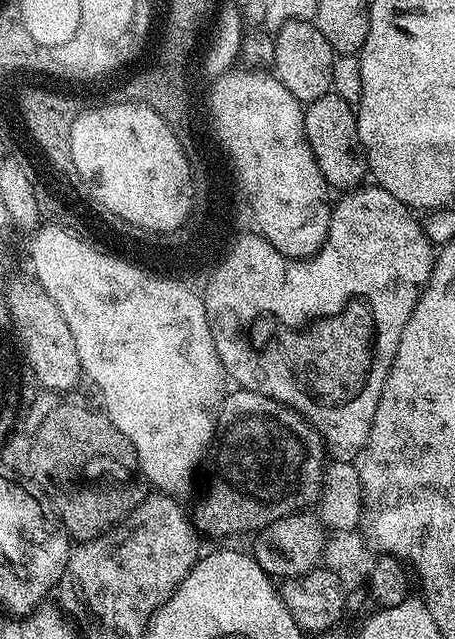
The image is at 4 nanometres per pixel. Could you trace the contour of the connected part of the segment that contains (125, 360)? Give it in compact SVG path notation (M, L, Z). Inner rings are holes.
M46 226L41 233L33 232L30 240L30 248L33 252L33 260L37 263L39 278L36 281L37 286L56 301L60 313L64 313L64 321L68 321L68 329L72 329L72 337L76 341L76 353L80 353L82 370L87 380L98 386L98 391L102 394L101 406L104 413L120 429L120 433L126 431L127 435L137 444L140 457L138 458L138 467L144 467L146 474L150 475L151 488L155 488L157 483L162 483L167 490L179 490L180 485L184 485L186 475L189 474L190 465L192 465L192 451L194 447L202 447L202 443L208 437L208 425L210 423L210 414L214 411L215 402L218 399L218 391L221 388L221 371L218 368L218 362L214 358L213 346L211 346L210 334L207 331L207 320L202 314L202 307L194 295L189 291L182 290L182 287L174 286L174 283L158 282L158 279L147 278L140 271L135 271L122 263L104 260L103 255L94 254L89 247L83 247L75 239L70 239L68 235L63 235L61 231L55 231L50 226Z

